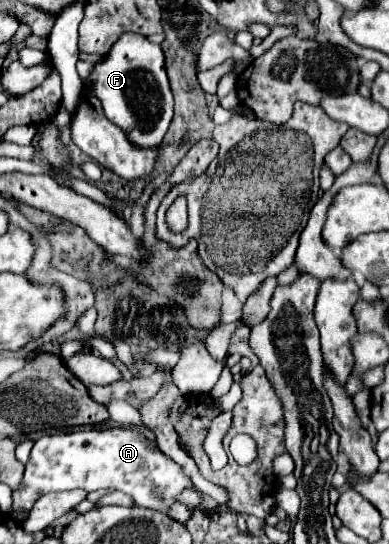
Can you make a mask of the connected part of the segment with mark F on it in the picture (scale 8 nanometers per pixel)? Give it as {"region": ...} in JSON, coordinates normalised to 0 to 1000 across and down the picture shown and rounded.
{"region":[[[316,63],[285,96],[239,118],[239,129],[213,154],[239,165],[260,184],[270,213],[326,246],[342,268],[368,276],[409,268],[445,213],[445,176],[424,136],[414,85],[388,81],[362,63]]]}

